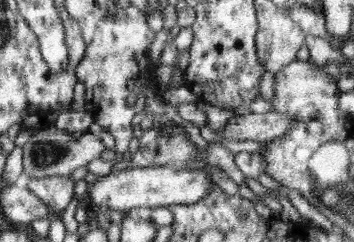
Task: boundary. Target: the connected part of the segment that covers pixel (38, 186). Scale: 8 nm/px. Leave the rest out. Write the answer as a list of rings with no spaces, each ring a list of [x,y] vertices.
[[[52,175],[42,179],[26,178],[26,183],[27,187],[50,207],[56,218],[60,218],[60,213],[68,207],[74,195],[74,181],[70,175]]]

